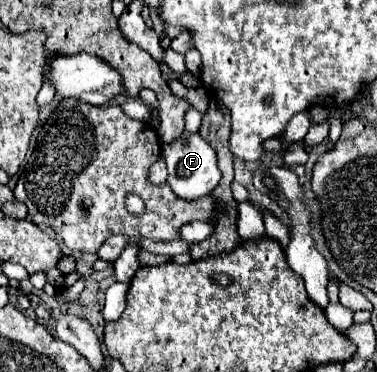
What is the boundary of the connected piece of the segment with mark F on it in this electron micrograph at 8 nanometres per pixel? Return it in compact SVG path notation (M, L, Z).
M182 133L178 139L174 139L172 143L162 145L162 157L168 165L168 183L172 185L172 191L178 197L184 197L188 201L196 199L196 197L204 197L208 195L220 181L222 173L218 169L218 159L216 159L216 151L210 147L210 143L206 139L200 137L200 133Z

